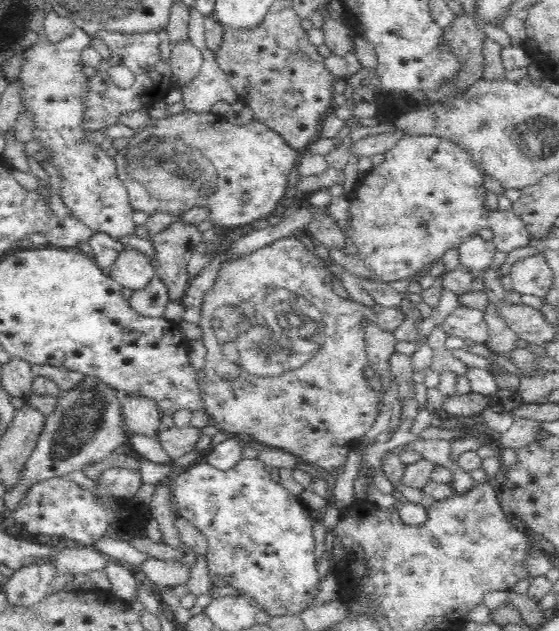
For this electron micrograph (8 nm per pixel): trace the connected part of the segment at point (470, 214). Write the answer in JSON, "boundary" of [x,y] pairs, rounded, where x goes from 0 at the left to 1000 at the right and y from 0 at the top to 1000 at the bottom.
{"boundary":[[[723,212],[691,238],[683,258],[653,279],[644,298],[623,311],[623,355],[612,361],[614,385],[606,395],[648,415],[676,444],[696,448],[737,437],[773,412],[787,412],[796,396],[819,390],[843,371],[855,371],[860,361],[880,365],[889,396],[909,401],[930,388],[941,390],[950,374],[937,352],[916,333],[873,333],[866,325],[869,306],[864,273],[823,230],[784,216]]]}

